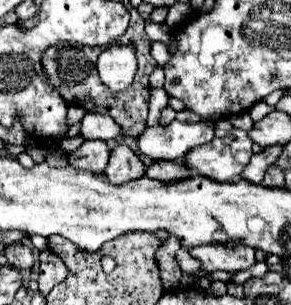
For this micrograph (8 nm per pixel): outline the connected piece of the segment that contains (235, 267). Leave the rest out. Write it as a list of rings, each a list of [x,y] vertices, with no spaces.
[[[196,246],[196,250],[190,250],[190,254],[202,262],[202,272],[200,272],[200,276],[202,276],[204,272],[216,272],[216,270],[238,272],[238,270],[246,270],[246,268],[250,268],[252,264],[256,264],[254,250],[252,250],[252,248],[248,248],[248,246]]]

